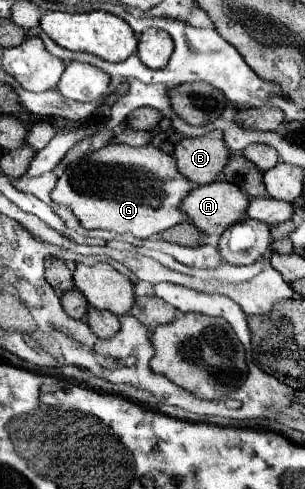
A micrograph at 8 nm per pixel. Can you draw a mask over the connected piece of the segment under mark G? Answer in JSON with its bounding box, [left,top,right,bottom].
[50,144,190,238]

